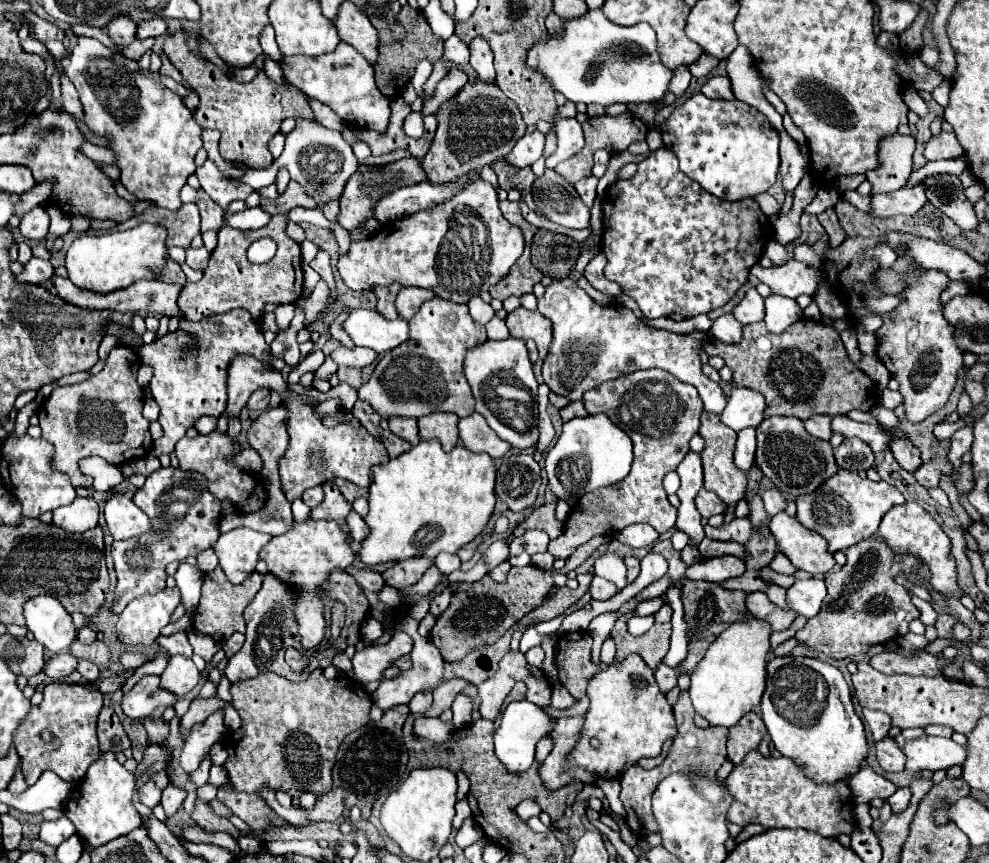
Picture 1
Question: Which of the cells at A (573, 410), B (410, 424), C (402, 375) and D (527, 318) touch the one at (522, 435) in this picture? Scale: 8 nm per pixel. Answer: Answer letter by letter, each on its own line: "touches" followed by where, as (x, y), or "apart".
A: apart
B: apart
C: touches (466, 376)
D: touches (518, 337)

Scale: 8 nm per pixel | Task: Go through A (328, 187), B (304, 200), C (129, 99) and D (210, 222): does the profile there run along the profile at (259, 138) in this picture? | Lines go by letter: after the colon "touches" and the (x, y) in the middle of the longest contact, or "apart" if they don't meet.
A: touches (304, 116)
B: apart
C: touches (196, 120)
D: apart

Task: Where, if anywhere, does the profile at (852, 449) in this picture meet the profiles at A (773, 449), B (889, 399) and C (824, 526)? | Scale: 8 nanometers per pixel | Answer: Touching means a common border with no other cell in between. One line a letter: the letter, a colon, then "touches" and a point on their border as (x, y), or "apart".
A: touches (835, 459)
B: apart
C: touches (847, 469)

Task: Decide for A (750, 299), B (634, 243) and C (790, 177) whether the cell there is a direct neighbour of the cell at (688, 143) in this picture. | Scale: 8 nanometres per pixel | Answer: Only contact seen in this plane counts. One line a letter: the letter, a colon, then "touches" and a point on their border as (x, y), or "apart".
A: apart
B: touches (699, 183)
C: touches (779, 152)

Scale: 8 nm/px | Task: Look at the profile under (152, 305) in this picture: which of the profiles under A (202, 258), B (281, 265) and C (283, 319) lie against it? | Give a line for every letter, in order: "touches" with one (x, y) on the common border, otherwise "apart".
A: apart
B: touches (177, 299)
C: apart

